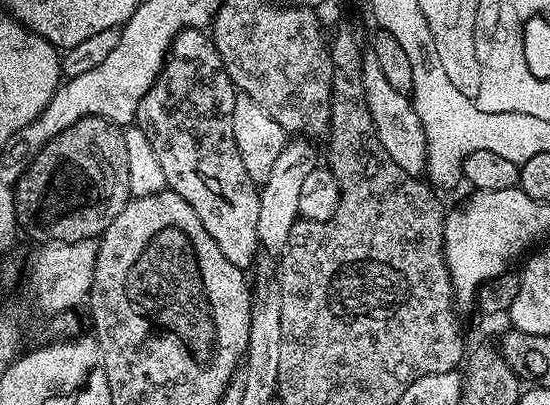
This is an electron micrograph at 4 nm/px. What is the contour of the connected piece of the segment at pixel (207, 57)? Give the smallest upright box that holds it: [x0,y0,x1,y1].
[136,28,262,272]

